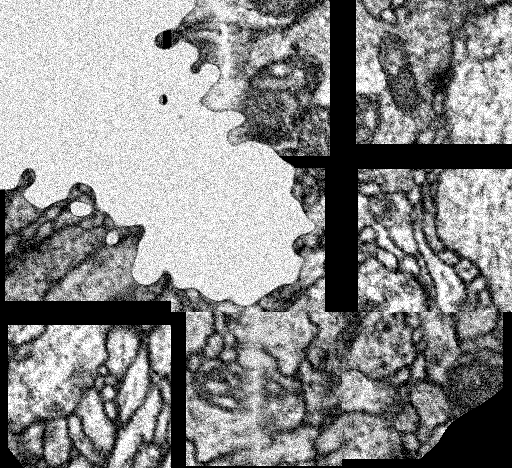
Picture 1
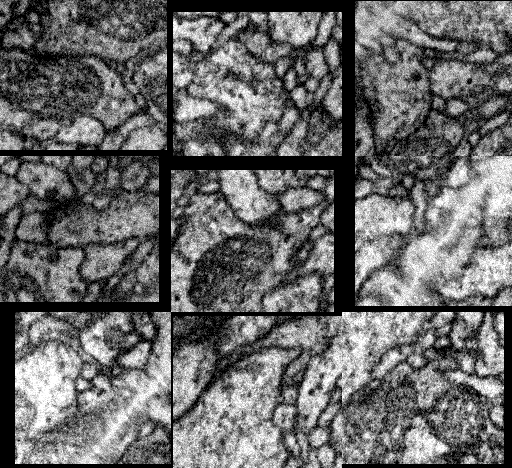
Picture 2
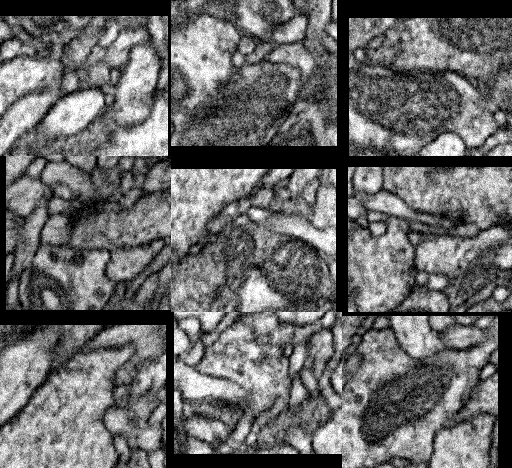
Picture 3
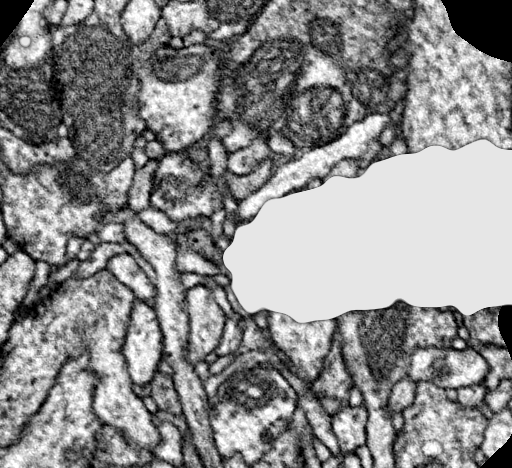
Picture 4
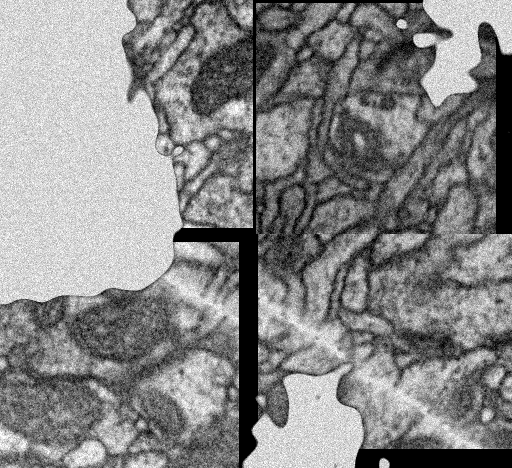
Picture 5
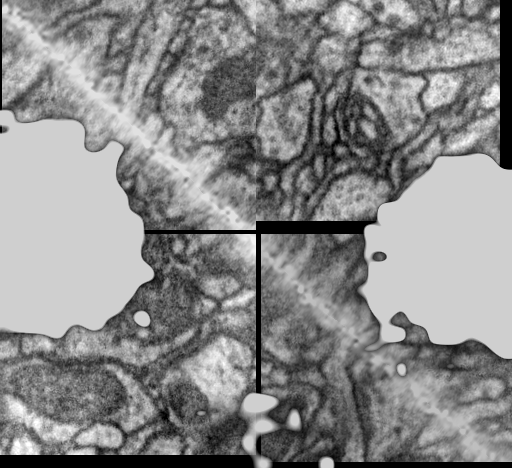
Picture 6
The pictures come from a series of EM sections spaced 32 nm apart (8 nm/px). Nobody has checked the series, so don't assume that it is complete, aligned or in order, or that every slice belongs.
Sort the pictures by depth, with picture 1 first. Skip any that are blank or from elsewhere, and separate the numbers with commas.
1, 6, 2, 3, 5, 4

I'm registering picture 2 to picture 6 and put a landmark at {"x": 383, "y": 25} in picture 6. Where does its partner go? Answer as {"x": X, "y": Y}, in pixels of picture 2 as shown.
{"x": 41, "y": 197}

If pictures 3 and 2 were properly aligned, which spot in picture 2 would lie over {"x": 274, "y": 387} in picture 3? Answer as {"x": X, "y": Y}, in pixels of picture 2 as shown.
{"x": 265, "y": 109}

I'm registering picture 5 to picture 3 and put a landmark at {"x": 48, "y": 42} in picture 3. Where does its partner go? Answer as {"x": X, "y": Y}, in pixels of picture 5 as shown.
{"x": 367, "y": 180}

